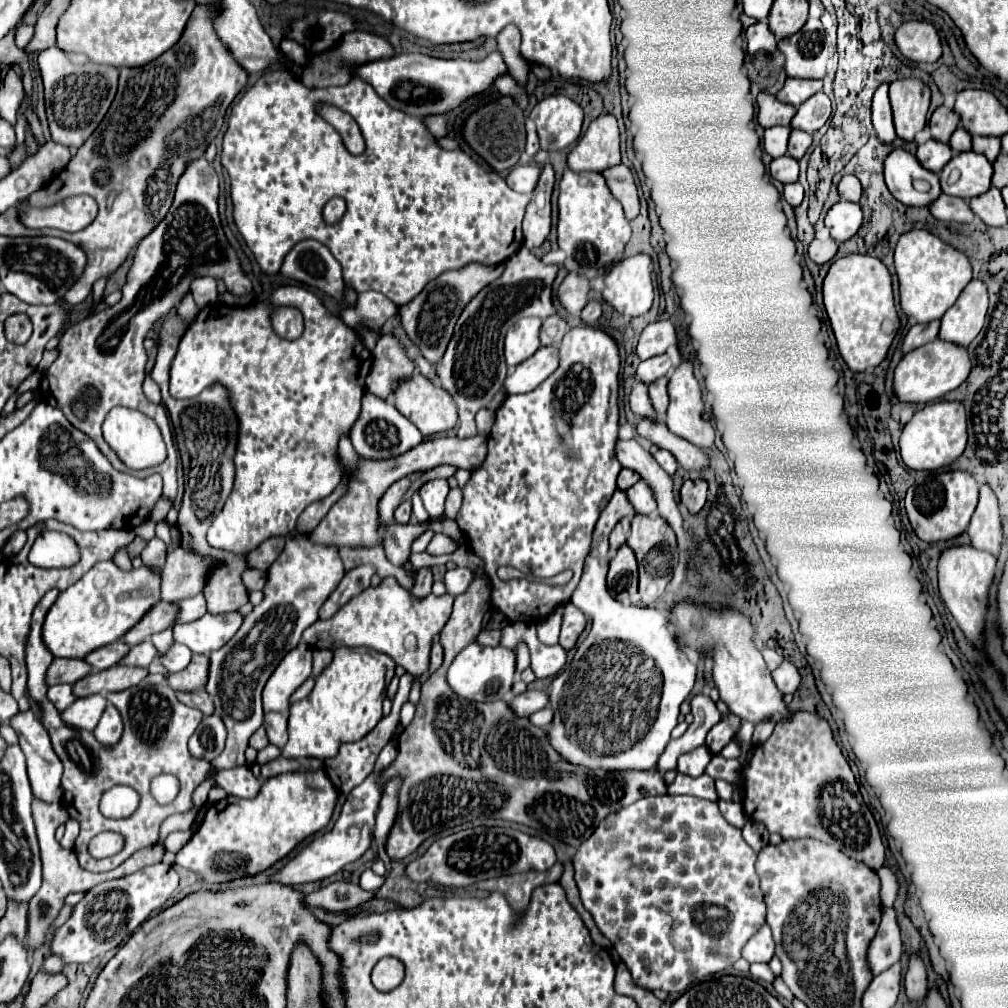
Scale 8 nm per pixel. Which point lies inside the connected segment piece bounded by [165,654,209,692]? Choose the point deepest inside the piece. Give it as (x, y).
(194, 676)

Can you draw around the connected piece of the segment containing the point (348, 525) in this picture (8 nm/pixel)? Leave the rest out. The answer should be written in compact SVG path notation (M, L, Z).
M475 436L475 438L425 438L417 448L391 458L391 460L359 460L359 470L351 476L349 482L349 492L345 498L341 498L329 514L321 520L321 524L313 530L311 538L321 544L335 544L335 546L373 546L381 542L381 534L377 532L377 504L383 492L397 482L399 478L411 474L411 472L423 472L429 468L435 468L439 464L451 464L457 468L479 468L487 456L487 438L485 436Z

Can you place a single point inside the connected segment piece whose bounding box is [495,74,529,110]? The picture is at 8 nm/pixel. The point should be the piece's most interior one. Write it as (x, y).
(508, 85)

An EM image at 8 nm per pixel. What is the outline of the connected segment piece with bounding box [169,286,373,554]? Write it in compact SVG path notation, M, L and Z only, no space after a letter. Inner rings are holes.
M281 286L267 300L257 300L247 308L213 302L195 316L171 364L169 392L173 398L195 398L203 388L221 384L239 418L239 440L233 458L235 484L223 512L213 520L207 532L207 542L213 548L243 554L273 536L285 536L295 528L299 514L311 502L335 490L341 482L337 444L341 436L349 436L349 430L361 414L365 376L369 374L371 362L373 354L363 346L359 332L349 328L339 316L333 316L313 292L301 286ZM279 306L293 306L303 314L305 330L293 342L277 336L271 326L271 312Z

